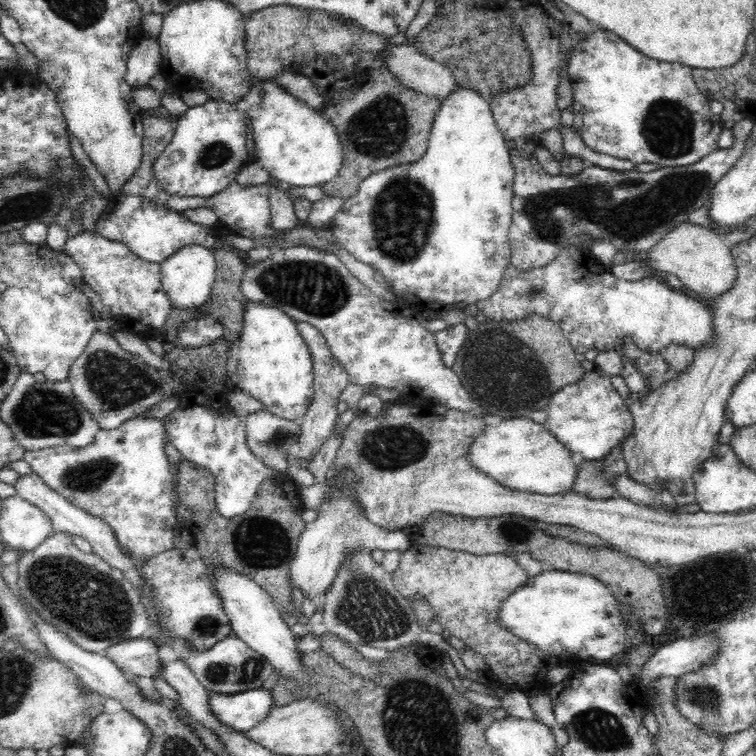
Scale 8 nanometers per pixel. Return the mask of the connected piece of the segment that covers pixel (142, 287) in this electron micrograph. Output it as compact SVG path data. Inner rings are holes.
M97 231L80 232L70 237L63 251L82 269L84 282L100 296L100 300L118 320L129 322L134 330L156 332L165 322L172 306L161 285L161 265L146 262L125 244L104 238Z

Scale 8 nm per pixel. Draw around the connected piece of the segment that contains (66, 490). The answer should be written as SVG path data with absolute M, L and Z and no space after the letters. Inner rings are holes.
M130 418L114 430L100 430L92 444L84 448L72 446L54 446L28 450L23 460L28 462L34 474L37 474L54 492L63 496L88 514L101 518L114 531L118 545L132 558L150 560L156 554L162 554L174 547L174 536L179 530L176 516L176 502L180 500L172 489L172 474L168 456L164 451L164 441L170 441L163 418Z

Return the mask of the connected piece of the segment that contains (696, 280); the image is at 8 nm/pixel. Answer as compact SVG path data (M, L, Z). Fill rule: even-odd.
M688 221L677 223L646 253L653 273L669 272L677 276L687 294L699 300L712 300L718 294L724 294L736 282L736 265L731 247L725 238L702 225L694 226Z

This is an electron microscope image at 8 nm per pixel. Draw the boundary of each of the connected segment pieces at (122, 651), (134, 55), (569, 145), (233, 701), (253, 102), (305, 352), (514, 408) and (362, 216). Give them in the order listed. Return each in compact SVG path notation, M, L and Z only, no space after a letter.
M130 638L105 649L107 658L120 670L134 677L162 678L163 662L158 657L160 646L152 639Z
M142 36L140 43L134 44L127 54L125 80L132 89L148 87L150 80L160 74L162 55L159 39L147 39Z
M560 124L558 129L560 130L564 140L565 156L575 156L583 159L587 164L596 165L608 170L616 170L620 172L632 169L635 170L636 164L629 160L614 158L613 156L602 154L602 152L596 152L588 146L585 146L583 139L580 137L580 134L576 133L573 126L565 128Z
M262 687L238 694L208 691L208 695L211 696L211 709L216 718L235 730L250 730L263 721L275 706L271 690L264 690Z
M272 79L255 81L249 92L244 96L241 109L250 119L252 138L256 145L258 164L270 173L270 176L289 186L306 190L307 186L320 186L331 181L343 165L343 147L336 128L324 119L318 111L312 110L305 102L289 94L286 89L277 86Z
M247 301L244 305L240 338L236 342L230 343L225 369L228 381L235 390L243 390L252 398L260 400L264 404L264 408L277 417L288 420L303 417L312 402L315 374L313 373L310 349L308 349L306 341L300 336L294 319L279 308L261 302Z
M530 315L519 321L489 319L470 330L465 341L451 369L485 410L506 419L529 417L530 412L545 409L552 395L584 374L568 338L545 316Z
M463 87L456 89L456 94L450 94L448 100L440 102L440 110L438 110L435 121L432 123L432 132L424 156L414 162L384 168L384 170L369 174L360 183L357 193L344 199L342 210L334 216L334 219L327 226L348 254L352 254L356 260L378 270L386 278L386 285L391 291L398 298L408 301L411 307L419 311L424 308L424 304L430 304L430 302L434 302L438 306L448 306L448 308L473 310L474 304L479 300L486 300L496 292L502 282L504 270L510 264L511 250L508 235L514 212L512 202L514 199L515 170L507 142L497 128L489 102L475 90Z

